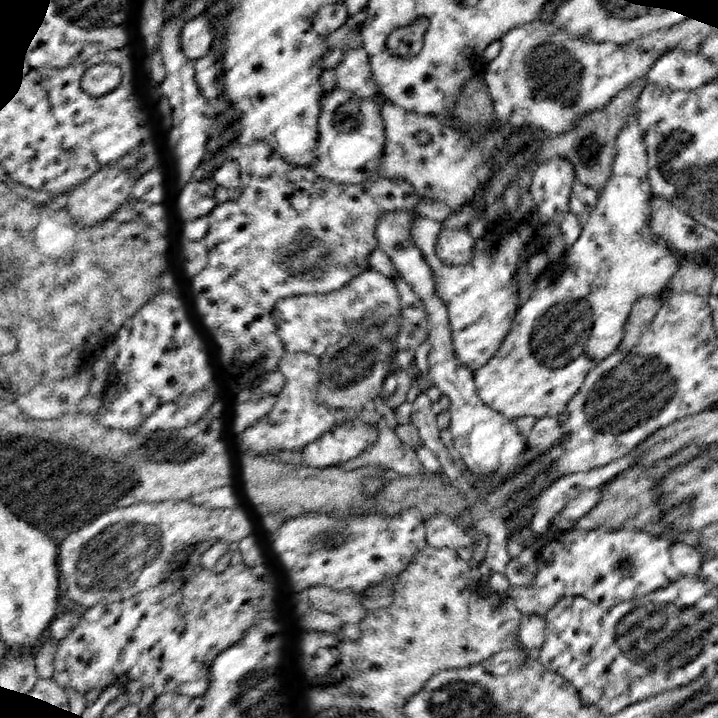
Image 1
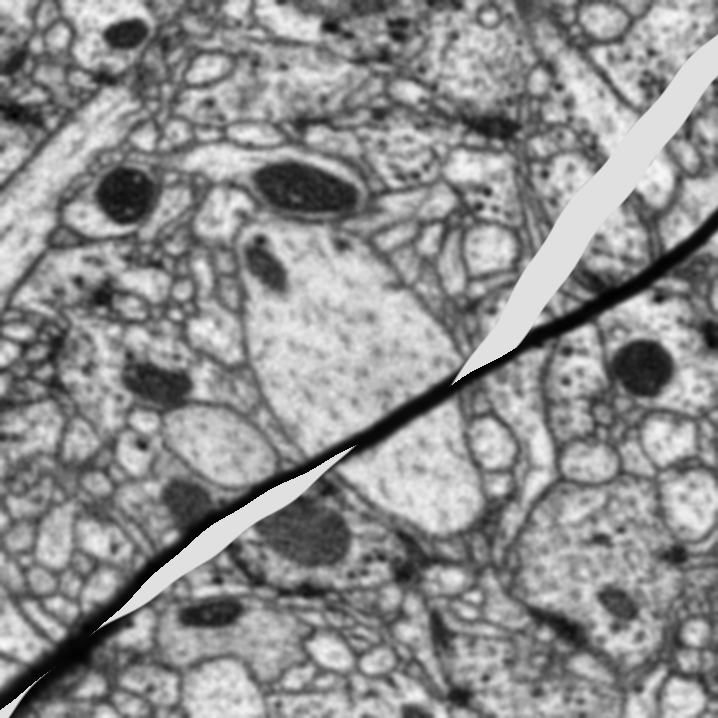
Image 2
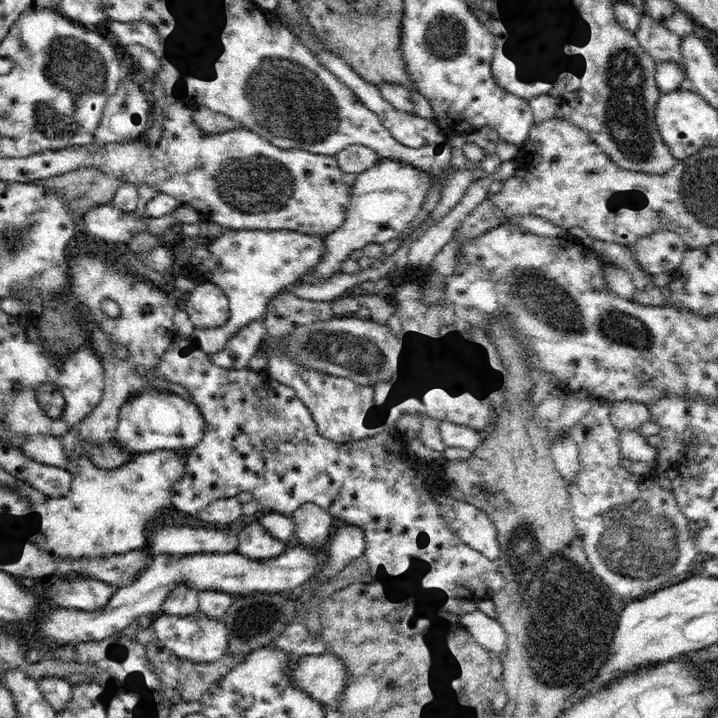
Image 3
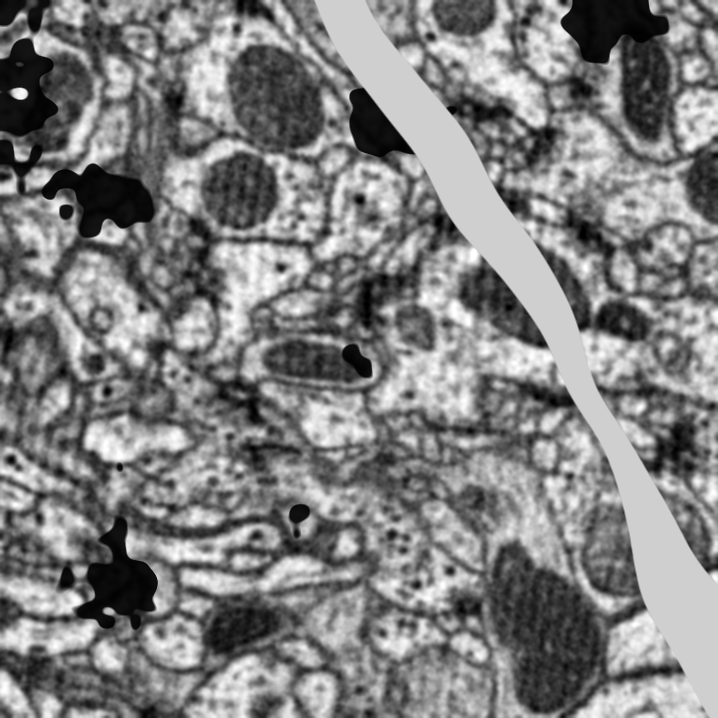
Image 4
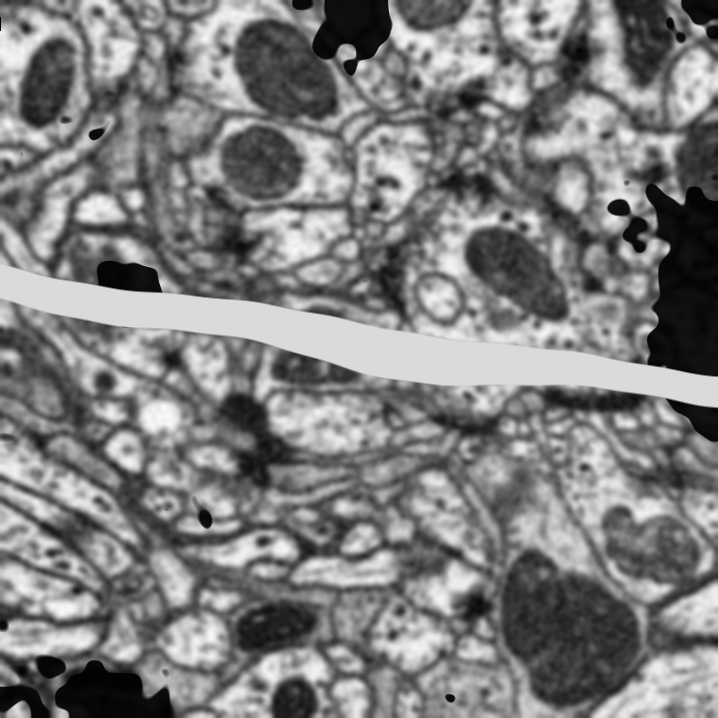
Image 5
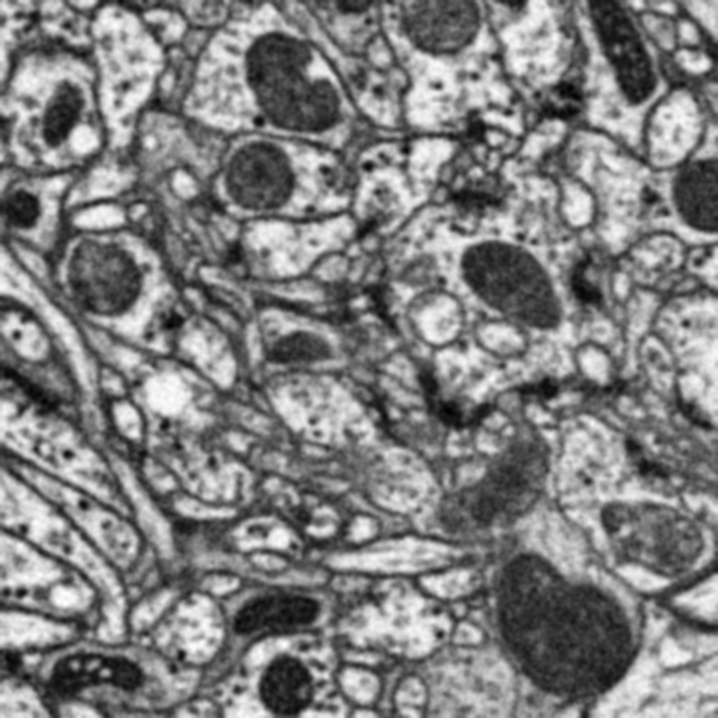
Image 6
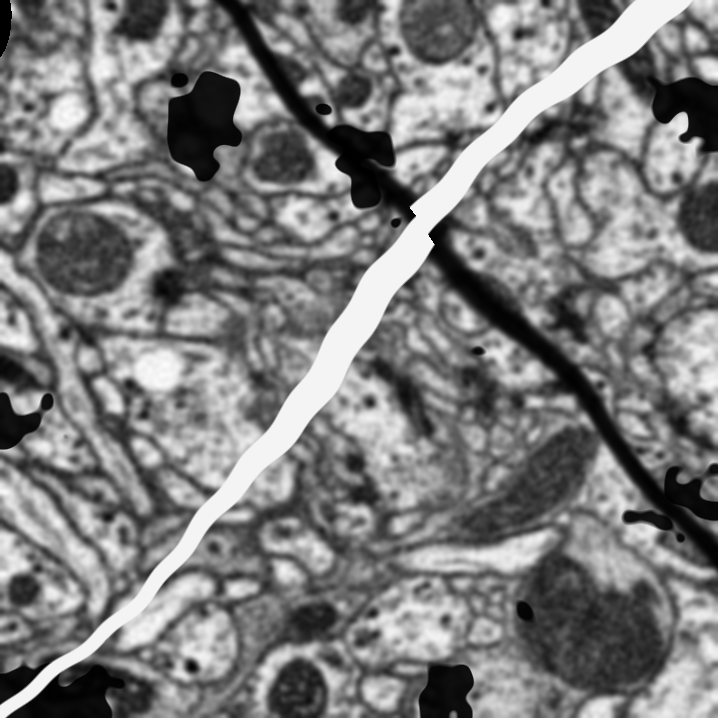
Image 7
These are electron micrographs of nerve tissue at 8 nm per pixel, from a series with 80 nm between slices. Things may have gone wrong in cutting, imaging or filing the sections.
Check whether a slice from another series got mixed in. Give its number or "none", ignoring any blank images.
2

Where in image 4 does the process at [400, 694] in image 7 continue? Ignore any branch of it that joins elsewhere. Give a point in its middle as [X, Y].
[318, 691]

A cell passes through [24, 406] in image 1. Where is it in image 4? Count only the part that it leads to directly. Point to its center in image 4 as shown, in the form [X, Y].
[474, 648]

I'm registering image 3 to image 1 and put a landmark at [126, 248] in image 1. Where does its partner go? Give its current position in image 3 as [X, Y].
[347, 627]

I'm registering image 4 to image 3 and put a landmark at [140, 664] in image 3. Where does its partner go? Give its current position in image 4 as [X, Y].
[126, 672]

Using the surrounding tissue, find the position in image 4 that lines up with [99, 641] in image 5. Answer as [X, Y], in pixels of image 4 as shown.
[82, 641]

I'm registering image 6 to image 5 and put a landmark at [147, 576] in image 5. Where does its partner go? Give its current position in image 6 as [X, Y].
[147, 561]

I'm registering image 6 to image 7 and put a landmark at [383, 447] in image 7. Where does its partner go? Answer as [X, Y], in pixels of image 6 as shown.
[345, 450]

